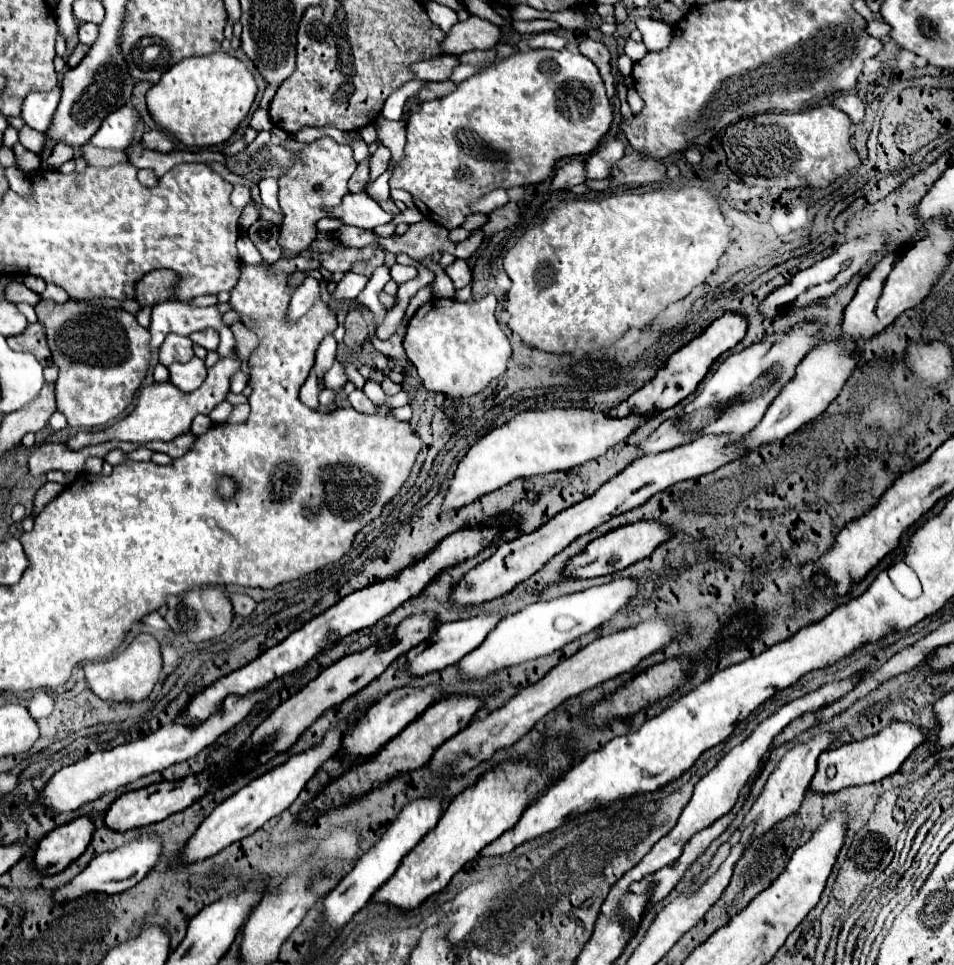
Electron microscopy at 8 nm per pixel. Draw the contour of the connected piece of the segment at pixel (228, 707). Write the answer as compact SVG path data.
M284 677L270 681L268 685L248 693L248 695L230 695L222 701L220 709L214 711L206 721L198 721L194 725L188 723L170 723L166 727L156 729L154 733L140 737L136 741L130 741L126 745L114 747L110 751L98 751L92 753L88 757L84 757L82 761L68 765L64 769L60 769L58 773L54 773L54 777L48 781L48 785L42 789L42 805L50 805L52 811L62 813L62 811L74 811L78 809L82 803L98 799L100 795L118 789L120 785L128 785L130 781L136 781L144 775L156 773L156 771L164 771L170 765L182 763L186 759L196 757L202 749L210 747L212 743L216 743L216 739L224 733L228 733L234 725L238 725L252 709L256 703L266 701L274 691L280 691L280 687L284 685L282 681Z

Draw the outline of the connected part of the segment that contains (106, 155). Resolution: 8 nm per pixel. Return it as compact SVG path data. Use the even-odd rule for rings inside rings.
M86 143L82 147L84 151L84 159L88 165L96 165L96 167L108 167L108 165L114 165L114 163L120 163L120 161L128 161L126 157L126 151L112 151L112 149L100 149L100 147L94 147L90 143Z

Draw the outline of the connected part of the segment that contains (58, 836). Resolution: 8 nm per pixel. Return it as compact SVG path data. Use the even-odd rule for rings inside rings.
M82 815L66 825L56 827L38 843L34 855L36 867L44 873L62 871L66 865L76 861L76 857L80 857L86 851L94 835L94 829L96 825L92 815Z

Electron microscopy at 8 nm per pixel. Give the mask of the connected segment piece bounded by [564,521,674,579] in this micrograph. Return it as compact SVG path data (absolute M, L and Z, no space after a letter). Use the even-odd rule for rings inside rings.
M636 521L632 525L622 525L592 543L584 549L584 553L572 557L566 565L566 575L576 577L576 579L586 579L586 577L598 577L598 575L612 575L616 571L626 569L628 565L648 557L660 543L672 539L674 529L670 525L664 525L664 521Z

